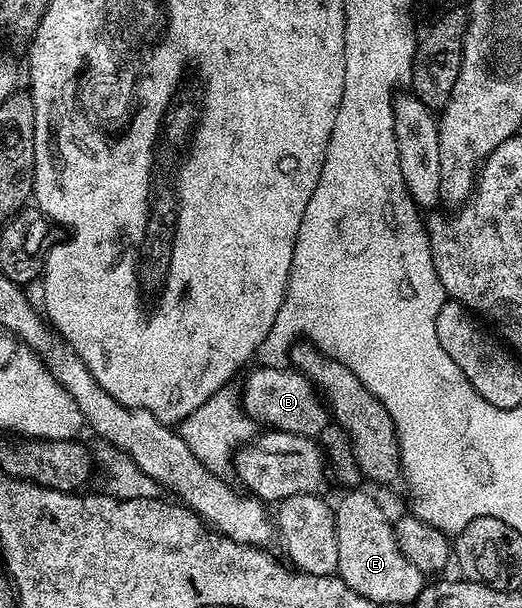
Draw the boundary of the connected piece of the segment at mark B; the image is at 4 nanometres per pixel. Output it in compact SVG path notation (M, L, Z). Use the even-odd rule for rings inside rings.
M258 368L248 375L241 388L241 404L251 420L271 431L318 438L329 423L329 410L319 390L302 373L290 368Z

